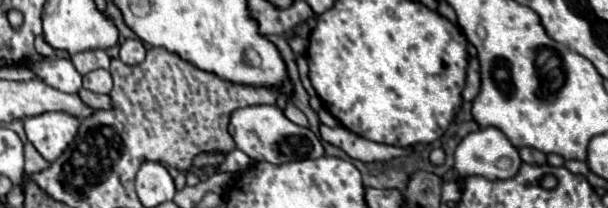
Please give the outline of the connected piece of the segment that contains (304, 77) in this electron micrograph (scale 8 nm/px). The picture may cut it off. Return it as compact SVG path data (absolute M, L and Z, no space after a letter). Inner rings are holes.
M298 56L296 58L296 63L298 66L301 82L305 88L305 90L308 92L308 94L312 97L316 95L316 92L314 88L311 85L311 82L308 77L308 60L305 56Z

